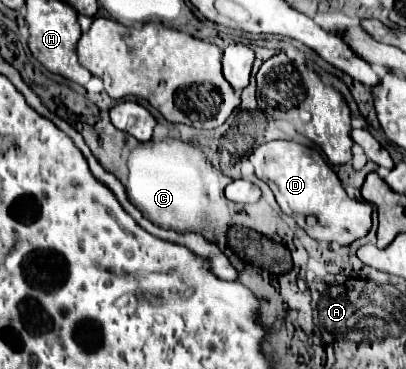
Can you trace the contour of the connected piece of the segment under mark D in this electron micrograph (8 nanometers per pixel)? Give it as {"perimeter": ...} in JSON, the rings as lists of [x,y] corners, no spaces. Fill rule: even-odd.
{"perimeter":[[[270,141],[250,153],[256,177],[272,189],[280,209],[290,215],[312,239],[350,245],[370,231],[372,205],[348,197],[338,175],[314,149],[294,141]]]}

